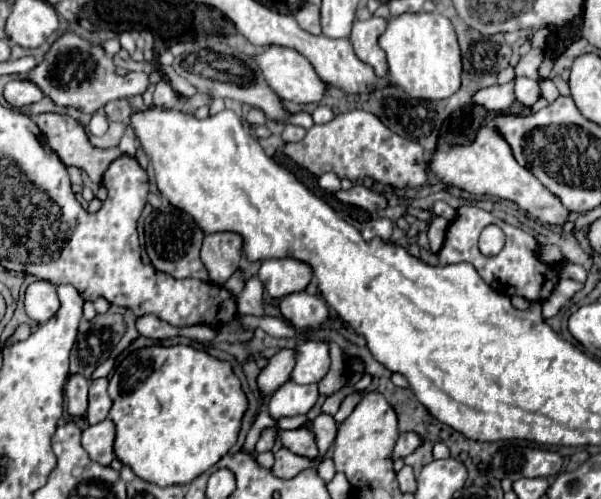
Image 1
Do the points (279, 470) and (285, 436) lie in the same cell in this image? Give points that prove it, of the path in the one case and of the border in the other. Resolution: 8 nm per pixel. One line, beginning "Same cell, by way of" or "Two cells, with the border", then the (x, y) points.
Two cells, with the border (282, 447), (286, 447), (291, 453), (300, 455), (312, 462), (319, 458)

